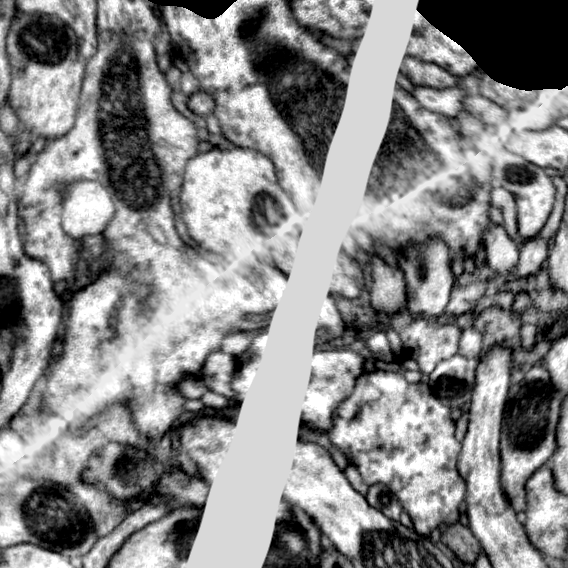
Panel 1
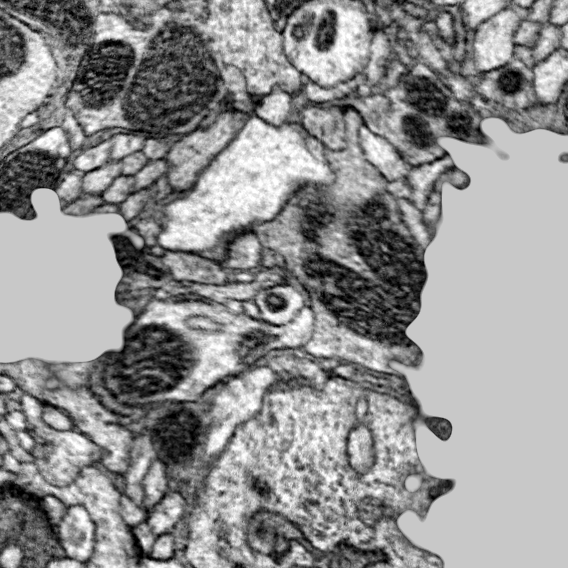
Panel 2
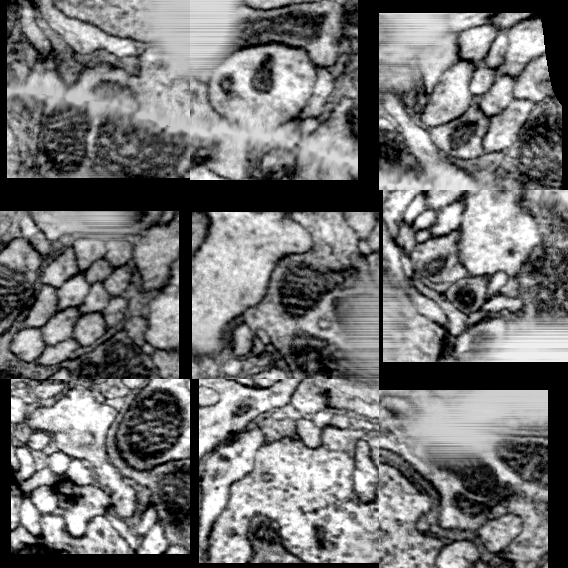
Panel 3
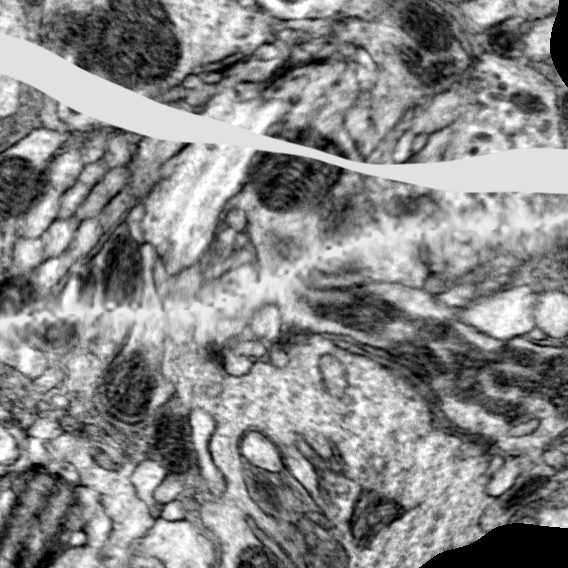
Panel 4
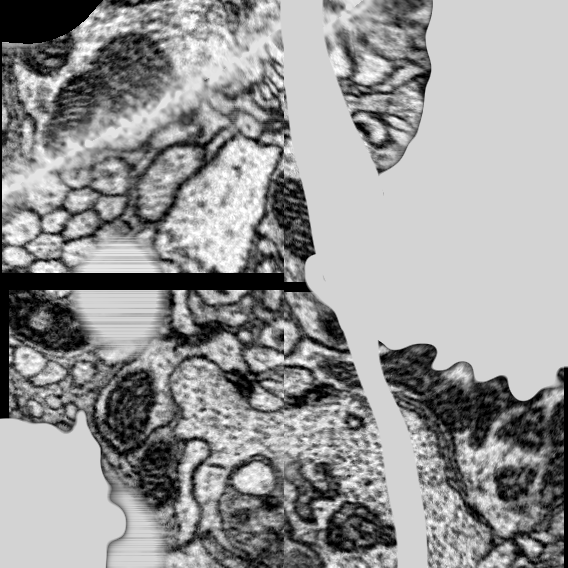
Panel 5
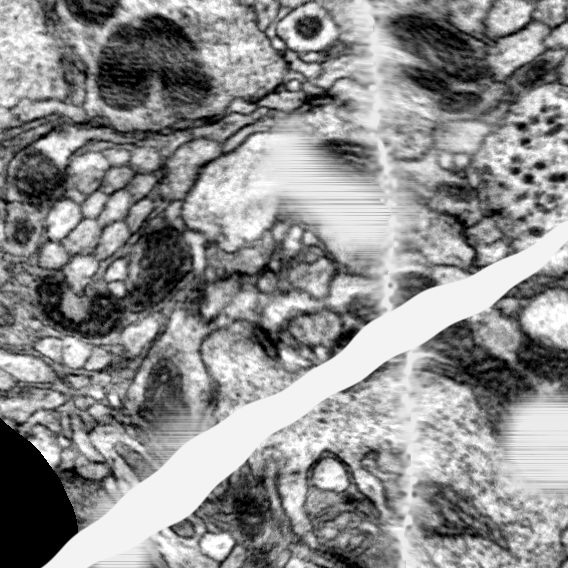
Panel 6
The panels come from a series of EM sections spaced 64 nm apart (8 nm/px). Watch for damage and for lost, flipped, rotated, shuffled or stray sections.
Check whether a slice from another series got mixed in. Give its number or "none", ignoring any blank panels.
1

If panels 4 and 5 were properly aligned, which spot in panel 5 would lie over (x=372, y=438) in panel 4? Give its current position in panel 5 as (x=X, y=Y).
(x=372, y=471)

